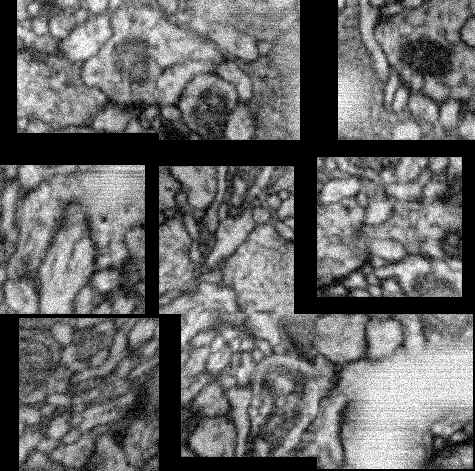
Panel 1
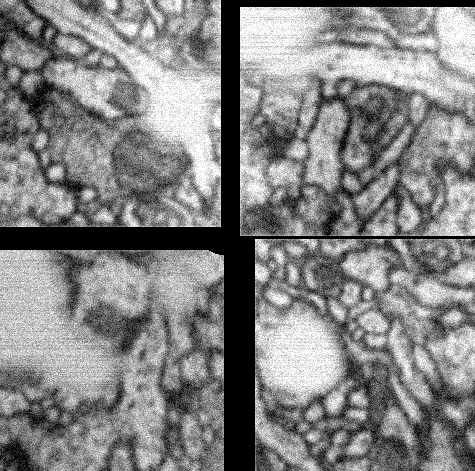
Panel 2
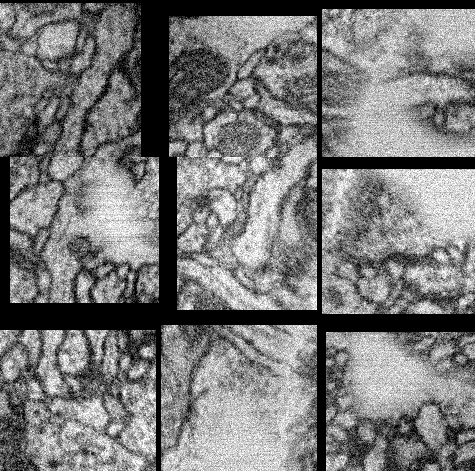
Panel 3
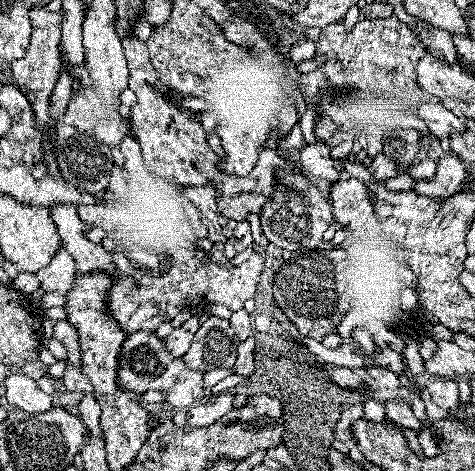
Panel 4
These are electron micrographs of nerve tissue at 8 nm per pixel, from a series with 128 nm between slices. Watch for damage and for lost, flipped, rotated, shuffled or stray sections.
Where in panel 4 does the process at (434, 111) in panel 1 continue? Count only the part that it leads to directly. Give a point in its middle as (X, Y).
(401, 412)

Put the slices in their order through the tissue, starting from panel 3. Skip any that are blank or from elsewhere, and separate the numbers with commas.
3, 2, 4, 1

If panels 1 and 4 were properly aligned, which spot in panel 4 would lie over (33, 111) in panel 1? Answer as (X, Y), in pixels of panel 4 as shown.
(365, 26)

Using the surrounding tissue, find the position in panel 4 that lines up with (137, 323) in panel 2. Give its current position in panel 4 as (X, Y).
(125, 421)

